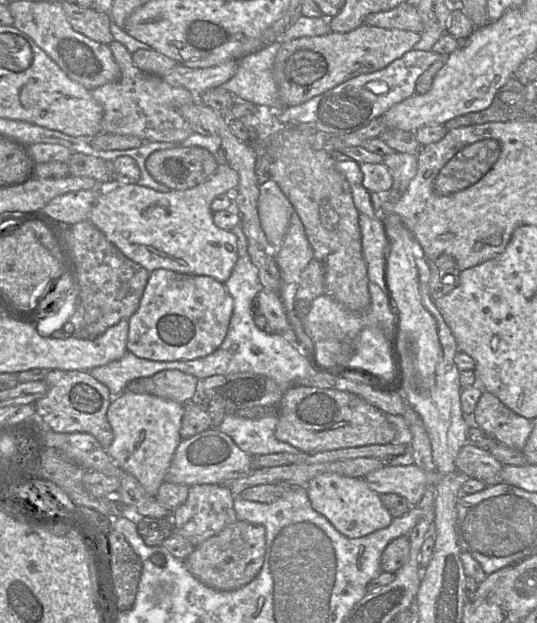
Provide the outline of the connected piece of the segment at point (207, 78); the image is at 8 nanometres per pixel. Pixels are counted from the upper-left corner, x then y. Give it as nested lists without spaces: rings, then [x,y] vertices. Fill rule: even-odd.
[[[229,60],[209,68],[190,68],[177,64],[164,76],[172,86],[183,87],[195,95],[222,86],[236,73],[238,60]]]

